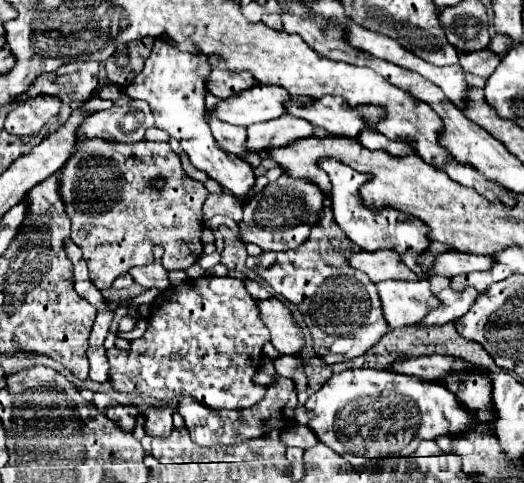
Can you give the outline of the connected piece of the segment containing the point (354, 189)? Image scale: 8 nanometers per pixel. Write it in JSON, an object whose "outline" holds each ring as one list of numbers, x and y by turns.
{"outline":[[320,159,320,167,330,175,332,181,332,209,334,209,334,217,336,223,340,225,340,229,346,233,348,239,352,239,360,249,364,251,376,251,376,249,394,249,402,261,416,273,422,275,422,269,416,267,416,257,418,253,422,253,428,245,430,245,430,237,428,237,428,229,420,219,414,219,410,215,386,209,382,213,370,211,360,203,360,185,366,183,370,177,364,173,358,173,350,167,346,167,344,163,336,161,336,159]]}

